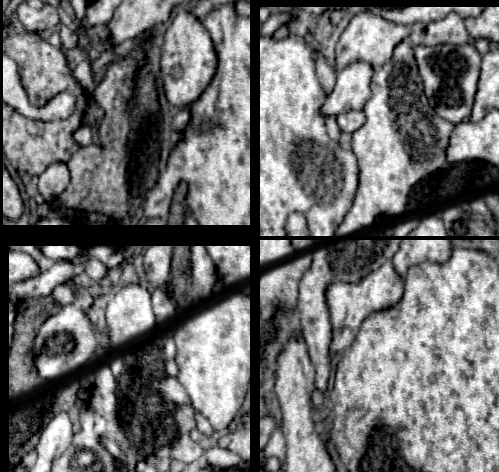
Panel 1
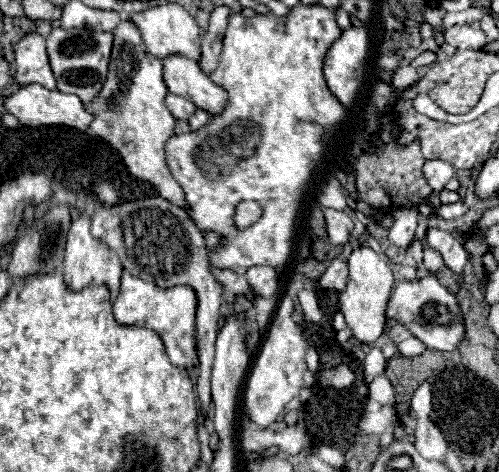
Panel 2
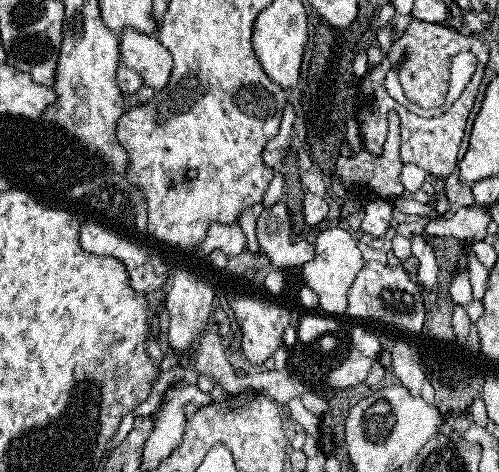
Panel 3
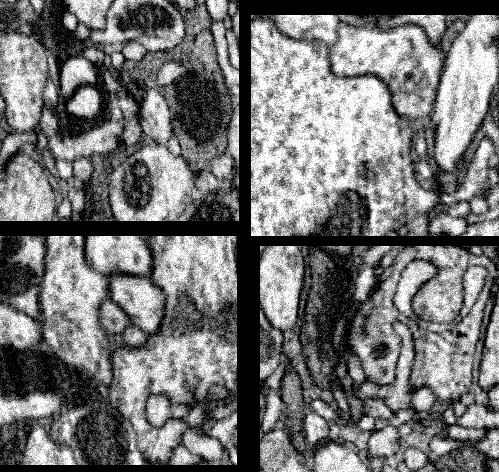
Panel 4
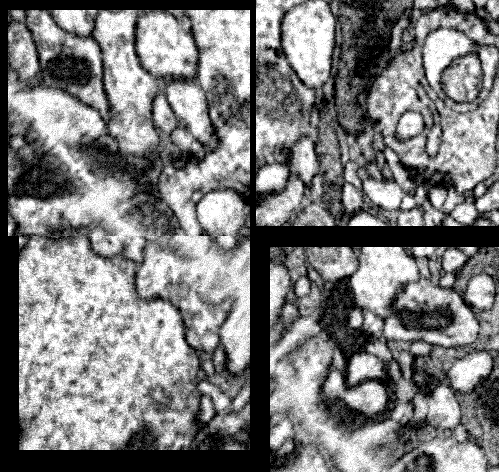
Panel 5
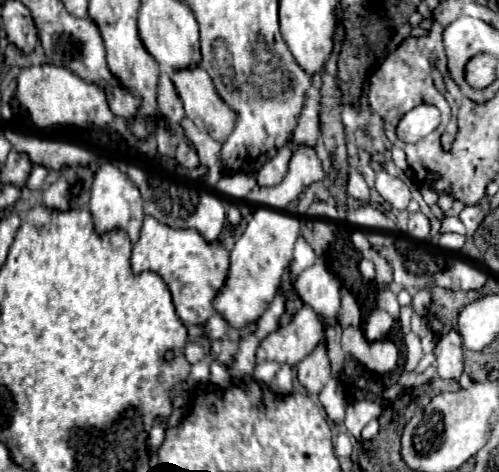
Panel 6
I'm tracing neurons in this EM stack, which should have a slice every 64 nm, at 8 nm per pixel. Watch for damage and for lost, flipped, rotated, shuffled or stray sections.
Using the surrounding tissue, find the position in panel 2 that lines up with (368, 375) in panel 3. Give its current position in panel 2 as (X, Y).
(386, 427)

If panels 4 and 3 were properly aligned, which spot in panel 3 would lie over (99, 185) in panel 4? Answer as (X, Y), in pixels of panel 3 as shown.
(333, 420)

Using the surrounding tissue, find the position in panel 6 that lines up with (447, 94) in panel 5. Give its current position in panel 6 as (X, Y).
(466, 86)

